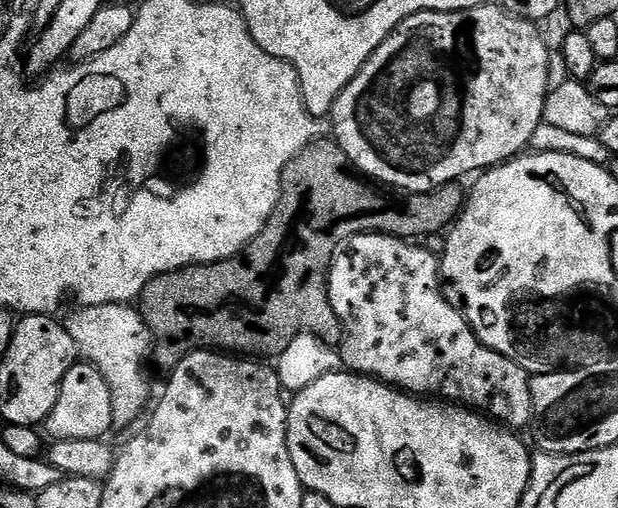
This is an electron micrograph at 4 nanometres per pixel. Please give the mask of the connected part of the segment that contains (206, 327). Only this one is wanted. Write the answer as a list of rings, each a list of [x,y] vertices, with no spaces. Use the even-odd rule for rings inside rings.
[[[315,141],[306,146],[306,148],[300,152],[296,157],[292,157],[292,161],[288,161],[288,165],[284,169],[282,174],[282,196],[278,199],[278,204],[276,209],[271,213],[270,219],[264,225],[264,229],[259,233],[249,245],[246,246],[246,250],[241,251],[239,255],[232,256],[231,259],[221,259],[215,263],[195,263],[192,267],[181,267],[178,271],[169,271],[163,275],[157,275],[155,279],[150,279],[148,285],[144,285],[142,294],[138,296],[136,300],[136,307],[138,311],[141,312],[143,321],[146,322],[147,328],[150,334],[153,336],[153,342],[156,346],[153,348],[152,355],[153,358],[156,357],[162,363],[167,363],[167,365],[173,365],[182,358],[183,355],[189,355],[192,351],[216,351],[219,353],[233,353],[238,357],[266,357],[262,355],[271,355],[271,357],[277,357],[284,353],[284,349],[288,349],[288,345],[292,345],[292,341],[298,335],[315,335],[322,343],[327,343],[329,347],[337,348],[342,341],[342,322],[336,317],[336,313],[332,309],[332,301],[330,300],[330,294],[328,293],[328,281],[330,280],[330,266],[334,264],[334,254],[336,249],[341,245],[346,239],[351,239],[353,235],[365,235],[367,233],[377,233],[379,235],[394,235],[397,239],[405,239],[407,241],[422,241],[425,235],[438,235],[441,236],[443,232],[447,230],[453,224],[456,216],[462,212],[464,206],[464,191],[461,186],[458,185],[447,185],[445,187],[439,187],[437,191],[423,191],[421,193],[403,193],[389,185],[375,185],[369,178],[363,177],[359,172],[353,167],[353,165],[348,161],[348,157],[344,153],[344,149],[340,149],[340,145],[333,141],[327,141],[327,143],[321,143],[321,141]]]

